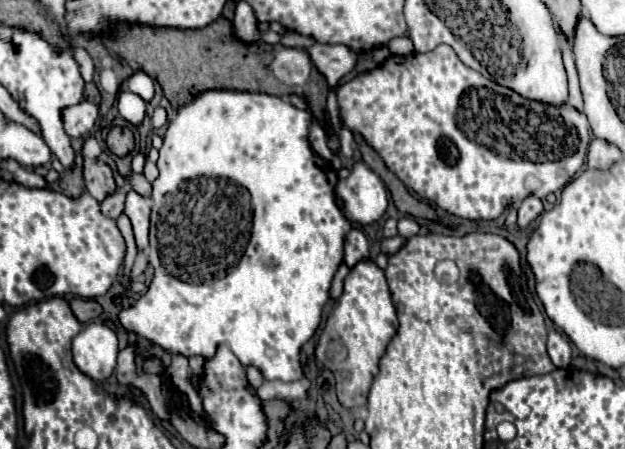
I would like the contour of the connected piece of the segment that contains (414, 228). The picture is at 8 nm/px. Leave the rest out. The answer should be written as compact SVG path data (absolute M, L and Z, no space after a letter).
M405 216L398 221L397 228L398 234L408 239L419 232L420 225L413 218Z

